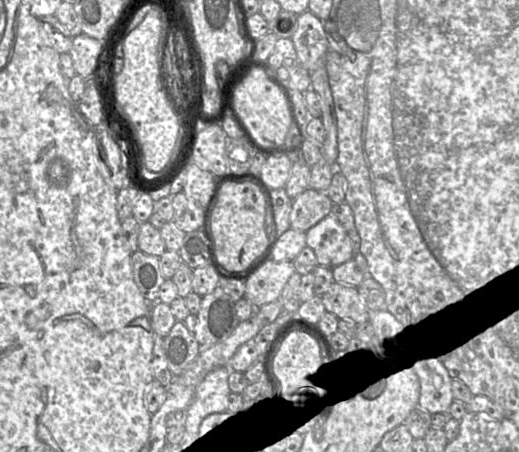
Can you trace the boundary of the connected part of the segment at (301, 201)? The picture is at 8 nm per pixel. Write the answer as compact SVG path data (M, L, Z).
M308 188L292 199L290 226L292 229L307 232L318 222L328 216L333 202L325 192Z

